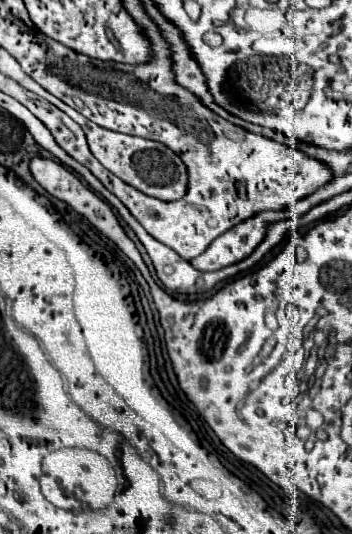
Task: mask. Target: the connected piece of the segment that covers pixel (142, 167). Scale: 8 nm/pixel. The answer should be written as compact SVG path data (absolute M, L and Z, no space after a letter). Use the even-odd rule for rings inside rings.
M50 92L46 96L46 100L52 102L54 106L58 106L62 112L66 112L72 120L76 120L82 126L82 130L86 132L86 138L88 138L88 146L90 146L92 154L96 156L96 160L104 168L108 168L112 174L116 174L120 180L124 180L126 184L144 192L146 196L152 196L152 198L158 198L158 200L164 200L164 202L180 200L180 196L186 194L188 170L186 170L184 162L180 160L180 156L176 152L172 152L168 148L168 156L166 156L166 146L160 144L160 142L138 138L138 136L128 136L128 134L116 134L112 130L106 130L106 128L90 122L82 114L78 114L74 108L64 104L56 96L52 96ZM166 178L168 178L168 182L166 182Z

